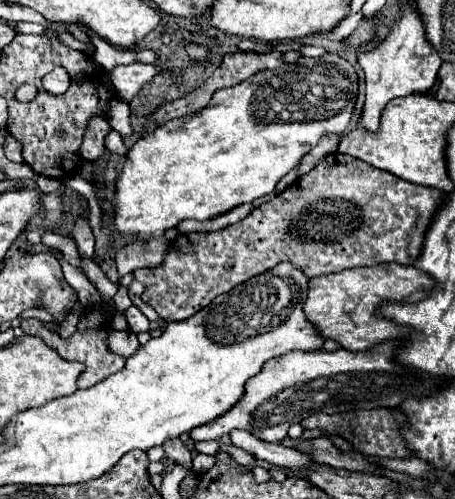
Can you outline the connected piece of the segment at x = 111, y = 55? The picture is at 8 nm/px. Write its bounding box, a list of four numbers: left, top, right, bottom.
[87,32,157,70]

